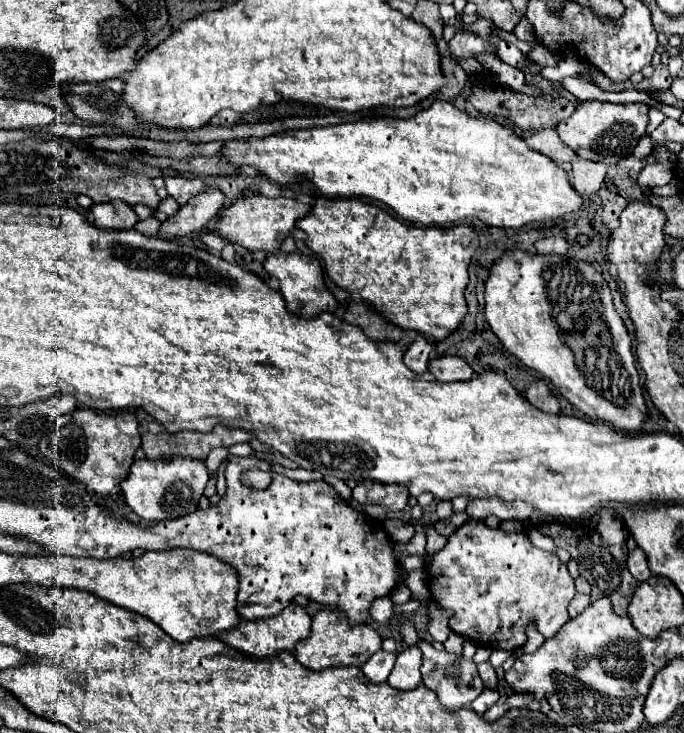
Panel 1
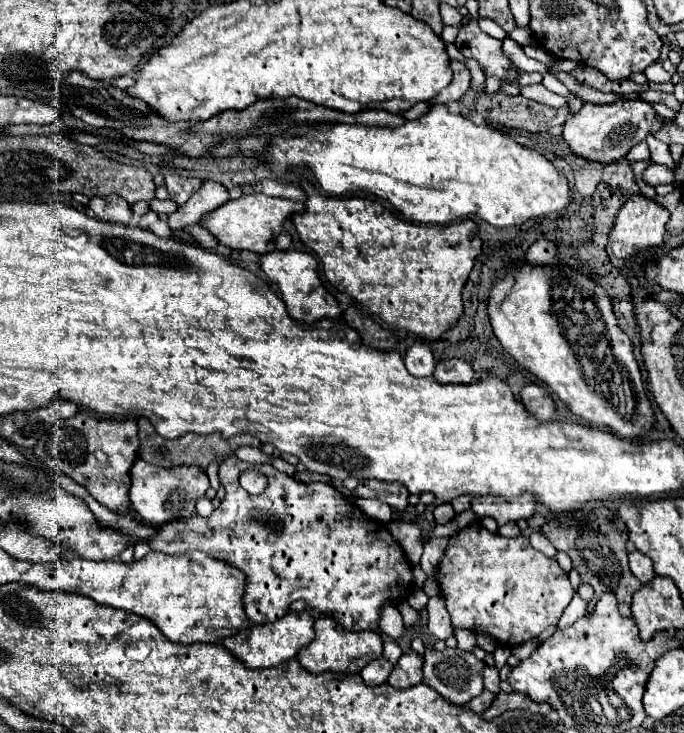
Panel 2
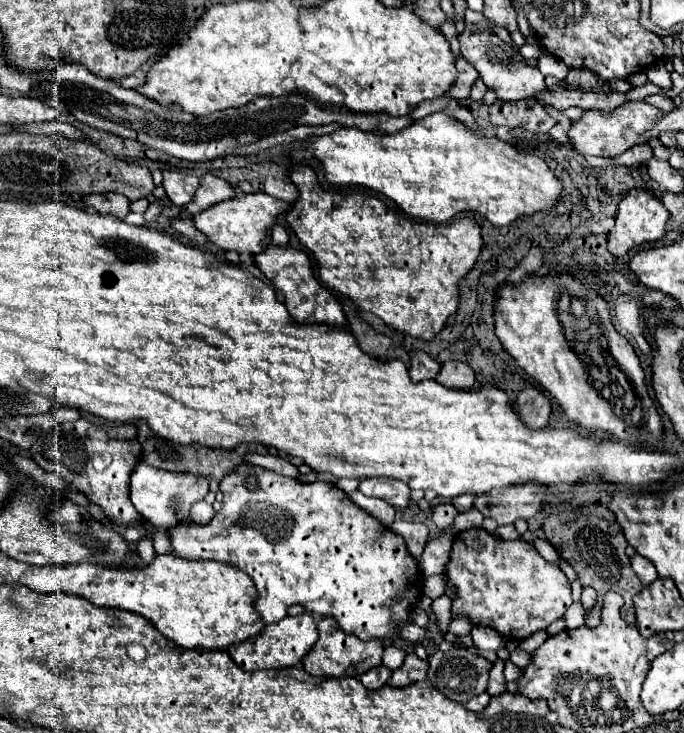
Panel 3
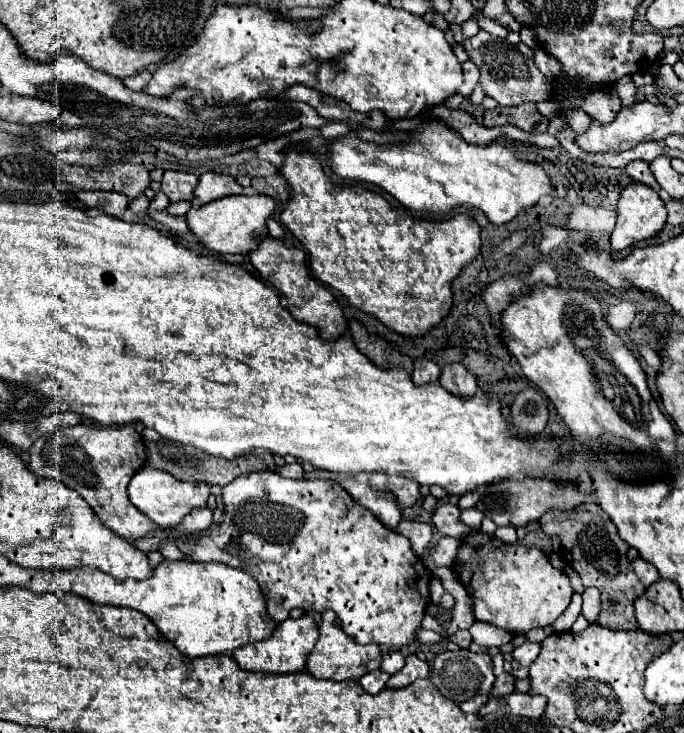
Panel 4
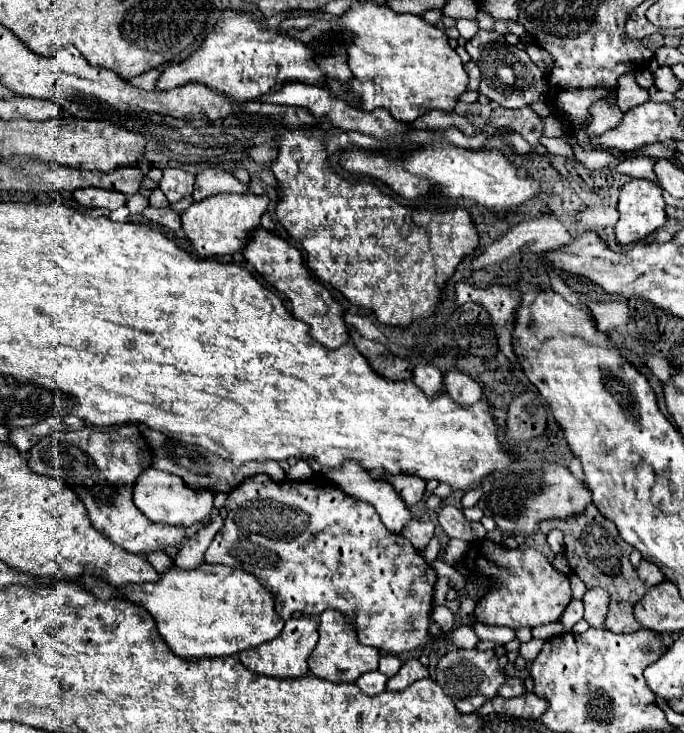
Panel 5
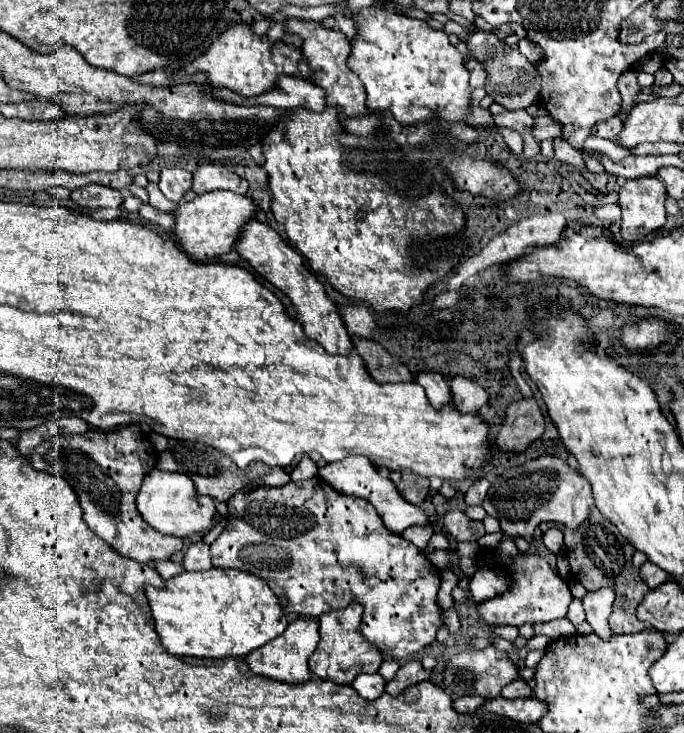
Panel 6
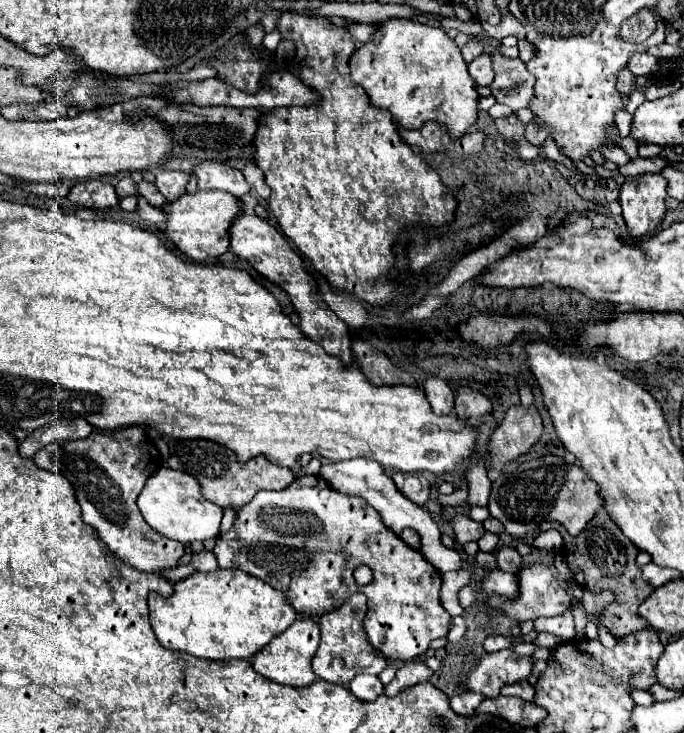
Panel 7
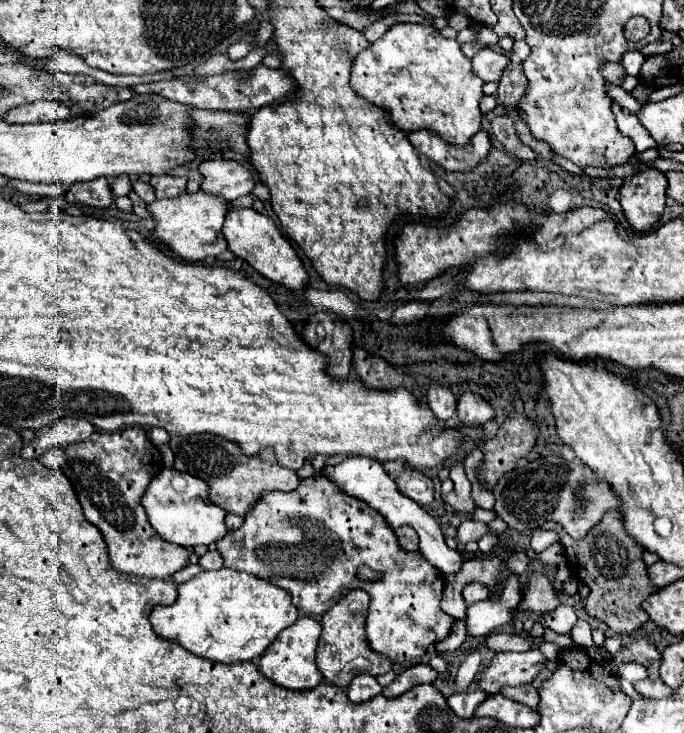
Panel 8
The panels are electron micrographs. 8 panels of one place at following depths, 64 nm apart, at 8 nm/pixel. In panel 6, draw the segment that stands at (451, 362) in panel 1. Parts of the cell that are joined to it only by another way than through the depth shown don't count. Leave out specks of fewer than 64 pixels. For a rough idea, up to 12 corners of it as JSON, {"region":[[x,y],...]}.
{"region":[[452,378],[452,406],[476,414],[488,404],[486,390]]}

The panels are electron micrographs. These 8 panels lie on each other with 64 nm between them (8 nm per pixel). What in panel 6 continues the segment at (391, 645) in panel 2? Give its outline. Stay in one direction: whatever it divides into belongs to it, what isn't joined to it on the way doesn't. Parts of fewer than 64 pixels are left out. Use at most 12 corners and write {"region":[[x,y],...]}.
{"region":[[386,660],[378,674],[388,682],[398,672],[396,660]]}

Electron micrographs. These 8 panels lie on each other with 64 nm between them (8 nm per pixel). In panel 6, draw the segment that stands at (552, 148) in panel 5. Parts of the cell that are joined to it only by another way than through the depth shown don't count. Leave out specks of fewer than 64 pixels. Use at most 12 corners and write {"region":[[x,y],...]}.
{"region":[[562,138],[554,140],[556,160],[586,170],[584,156]]}

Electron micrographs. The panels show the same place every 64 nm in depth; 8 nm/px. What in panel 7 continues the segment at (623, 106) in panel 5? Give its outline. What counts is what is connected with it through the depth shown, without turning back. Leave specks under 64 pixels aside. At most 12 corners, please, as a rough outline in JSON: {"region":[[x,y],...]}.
{"region":[[626,68],[616,74],[618,92],[632,92],[634,74]]}

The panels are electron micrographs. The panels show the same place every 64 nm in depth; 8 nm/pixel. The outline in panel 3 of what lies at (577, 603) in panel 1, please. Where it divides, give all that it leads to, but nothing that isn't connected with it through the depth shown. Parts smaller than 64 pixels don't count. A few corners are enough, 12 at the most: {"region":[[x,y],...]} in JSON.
{"region":[[572,604],[564,614],[568,628],[584,626],[582,604]]}

